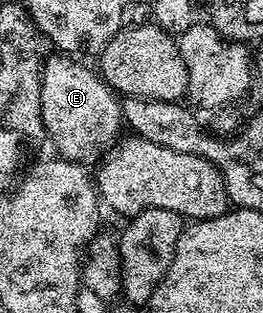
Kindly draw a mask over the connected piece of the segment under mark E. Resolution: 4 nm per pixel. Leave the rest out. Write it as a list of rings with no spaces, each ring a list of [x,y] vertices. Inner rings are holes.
[[[54,53],[41,67],[41,109],[43,110],[44,132],[55,142],[60,156],[72,161],[78,160],[79,143],[87,139],[87,134],[120,134],[123,108],[116,92],[103,82],[98,70],[78,63],[78,58],[67,53]]]

